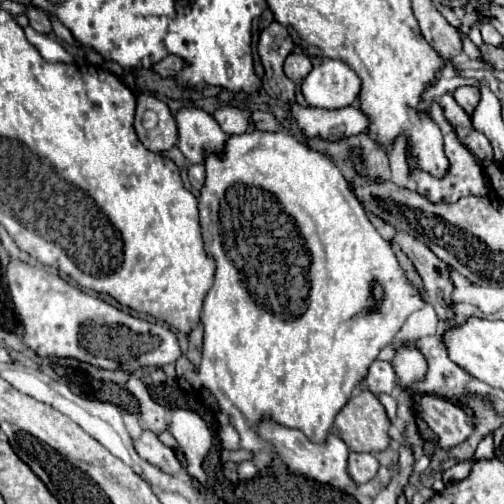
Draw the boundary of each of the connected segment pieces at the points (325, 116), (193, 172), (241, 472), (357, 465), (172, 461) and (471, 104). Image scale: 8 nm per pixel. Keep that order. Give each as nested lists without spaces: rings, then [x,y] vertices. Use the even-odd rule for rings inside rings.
[[[292,106],[292,116],[306,136],[320,136],[326,140],[340,140],[344,136],[360,134],[368,128],[370,118],[358,106],[346,106],[338,110],[300,108]]]
[[[190,164],[188,166],[188,180],[196,190],[200,190],[204,184],[204,166],[202,164]]]
[[[252,461],[242,462],[237,468],[238,476],[241,481],[252,479],[258,474],[258,469]]]
[[[350,452],[348,456],[348,474],[354,480],[354,484],[364,484],[372,480],[378,472],[378,460],[374,454],[358,454]]]
[[[142,430],[142,434],[134,440],[134,448],[144,460],[160,466],[164,472],[178,474],[182,468],[174,450],[168,448],[166,444],[162,444],[152,430]]]
[[[460,86],[454,90],[454,98],[468,114],[472,114],[476,104],[480,102],[480,90],[474,86]]]

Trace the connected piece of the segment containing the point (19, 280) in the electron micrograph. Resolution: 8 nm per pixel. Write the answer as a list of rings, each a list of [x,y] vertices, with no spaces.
[[[12,260],[6,278],[12,302],[26,328],[24,342],[38,356],[76,358],[100,368],[120,368],[130,372],[136,370],[134,366],[172,364],[182,356],[178,336],[170,326],[130,316],[40,266]]]

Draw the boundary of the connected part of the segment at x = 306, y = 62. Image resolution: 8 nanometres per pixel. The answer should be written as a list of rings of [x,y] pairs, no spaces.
[[[290,54],[284,60],[284,74],[296,84],[302,82],[310,70],[312,70],[312,60],[306,54]]]

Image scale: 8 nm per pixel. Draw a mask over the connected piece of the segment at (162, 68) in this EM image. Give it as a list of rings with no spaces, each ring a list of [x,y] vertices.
[[[166,56],[160,64],[154,66],[154,70],[160,74],[160,76],[176,76],[180,70],[186,68],[186,62],[180,60],[178,56]]]

